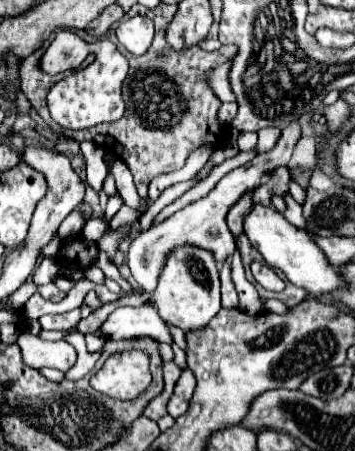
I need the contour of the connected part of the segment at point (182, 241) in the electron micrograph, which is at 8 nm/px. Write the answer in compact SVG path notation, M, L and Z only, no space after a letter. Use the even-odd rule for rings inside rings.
M293 121L289 127L285 127L281 131L281 137L279 141L275 143L275 147L271 151L260 153L256 155L253 160L247 164L234 169L231 173L227 173L217 185L213 191L209 191L209 195L205 195L203 199L187 205L185 209L177 211L175 215L171 215L169 219L153 225L149 231L145 233L139 233L131 245L129 245L129 253L125 257L125 263L127 267L131 269L131 275L135 277L135 281L147 291L147 293L153 293L155 287L157 287L157 279L161 275L161 267L163 263L167 261L167 255L171 251L175 251L175 247L183 247L183 245L195 245L199 249L205 249L205 251L211 251L213 253L213 259L217 259L217 265L221 267L223 263L229 261L229 257L233 255L235 251L235 237L231 235L229 227L227 227L227 213L229 209L249 191L257 189L261 185L261 179L265 175L269 175L271 171L275 171L277 167L287 166L289 159L291 159L291 153L297 145L297 141L301 139L301 125L299 121Z

